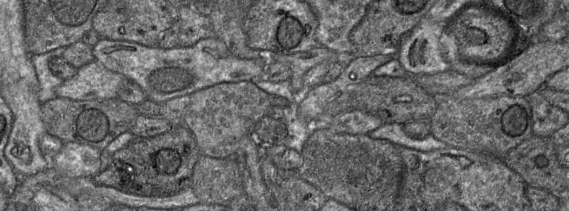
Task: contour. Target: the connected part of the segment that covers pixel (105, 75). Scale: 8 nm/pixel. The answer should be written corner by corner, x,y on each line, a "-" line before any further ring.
95,60
78,68
71,79
64,80
56,88
56,94
72,100
115,99
124,80
128,79

